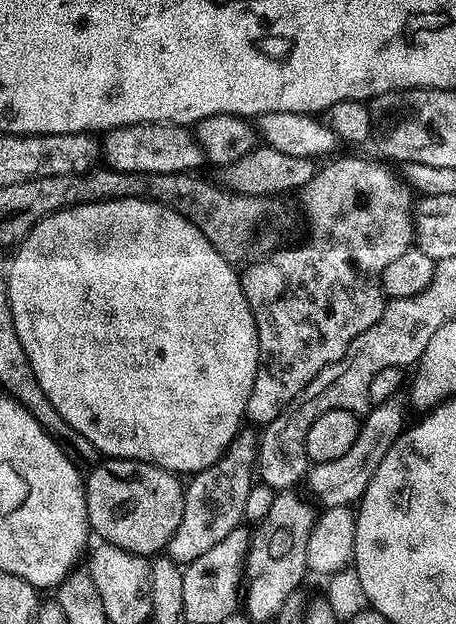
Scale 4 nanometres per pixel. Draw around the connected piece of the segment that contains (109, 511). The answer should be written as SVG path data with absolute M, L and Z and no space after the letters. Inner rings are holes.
M103 458L91 470L85 476L87 523L90 531L94 535L96 532L102 543L117 546L132 556L151 558L162 553L182 520L184 485L179 484L180 477L176 473L158 468L155 464L146 464L140 460Z

